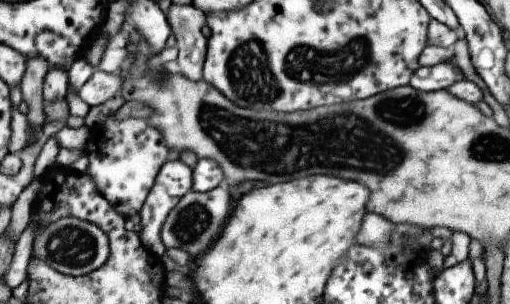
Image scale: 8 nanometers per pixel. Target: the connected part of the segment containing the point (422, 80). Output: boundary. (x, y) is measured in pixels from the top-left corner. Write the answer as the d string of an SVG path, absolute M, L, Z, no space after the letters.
M441 62L429 67L416 68L408 80L408 86L420 92L432 92L446 89L460 78L463 76L456 66L452 66L450 62Z

